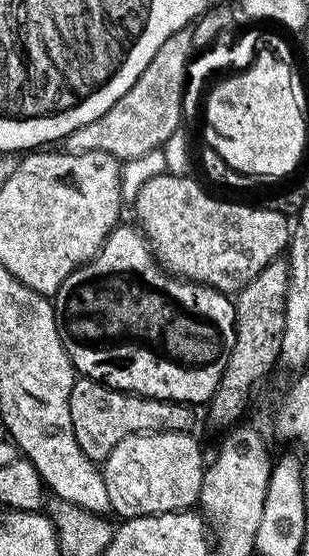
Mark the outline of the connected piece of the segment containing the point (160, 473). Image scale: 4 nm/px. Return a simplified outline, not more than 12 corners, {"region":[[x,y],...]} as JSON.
{"region":[[142,432],[101,464],[119,518],[198,505],[191,432]]}

